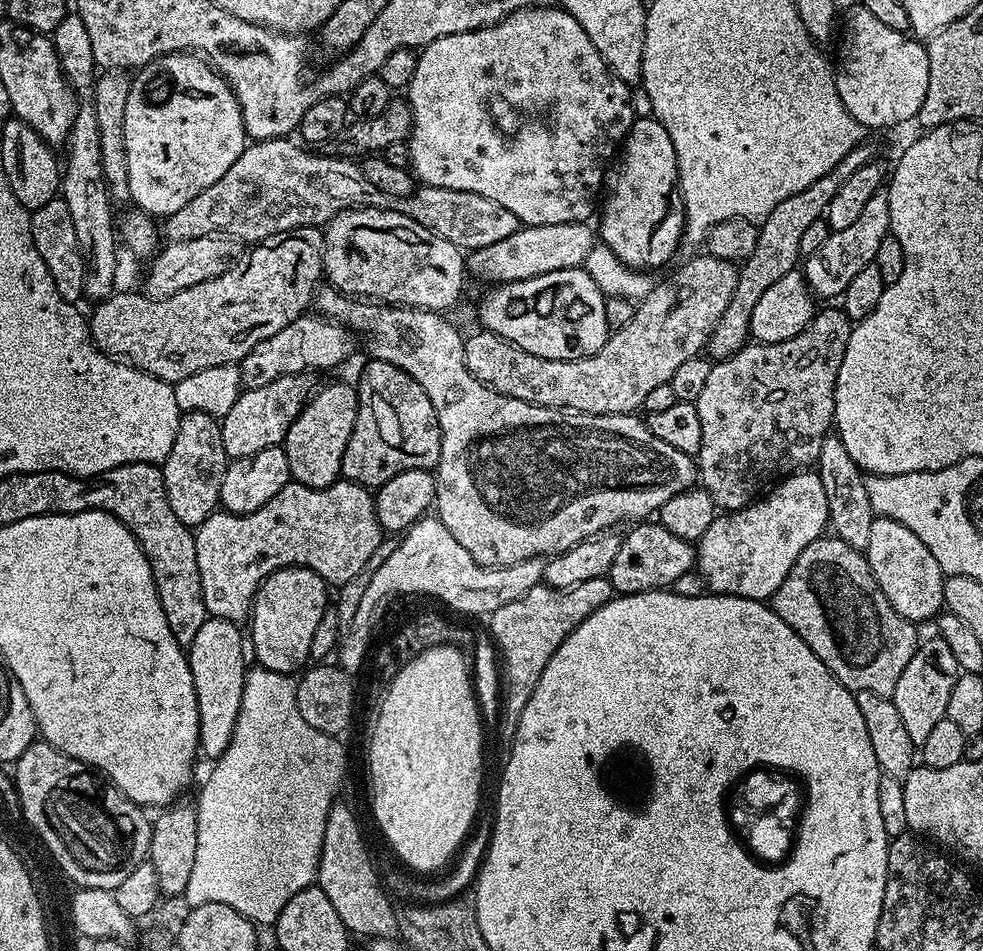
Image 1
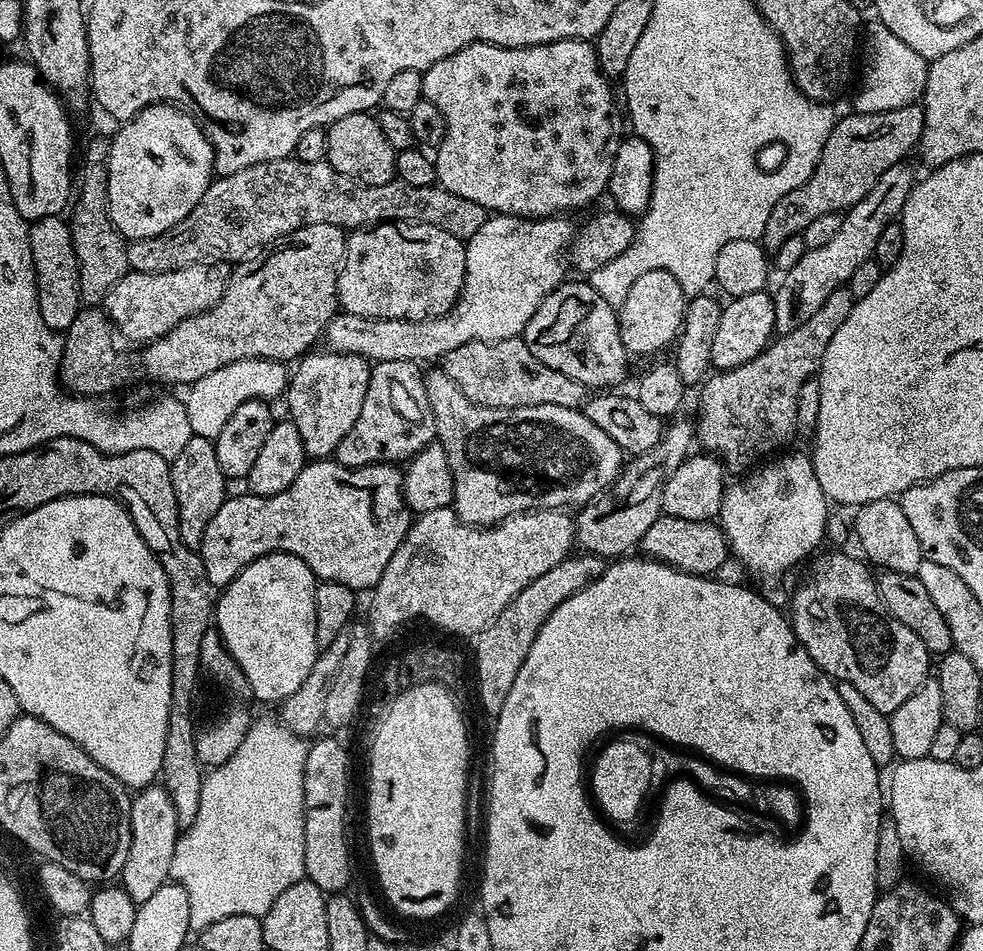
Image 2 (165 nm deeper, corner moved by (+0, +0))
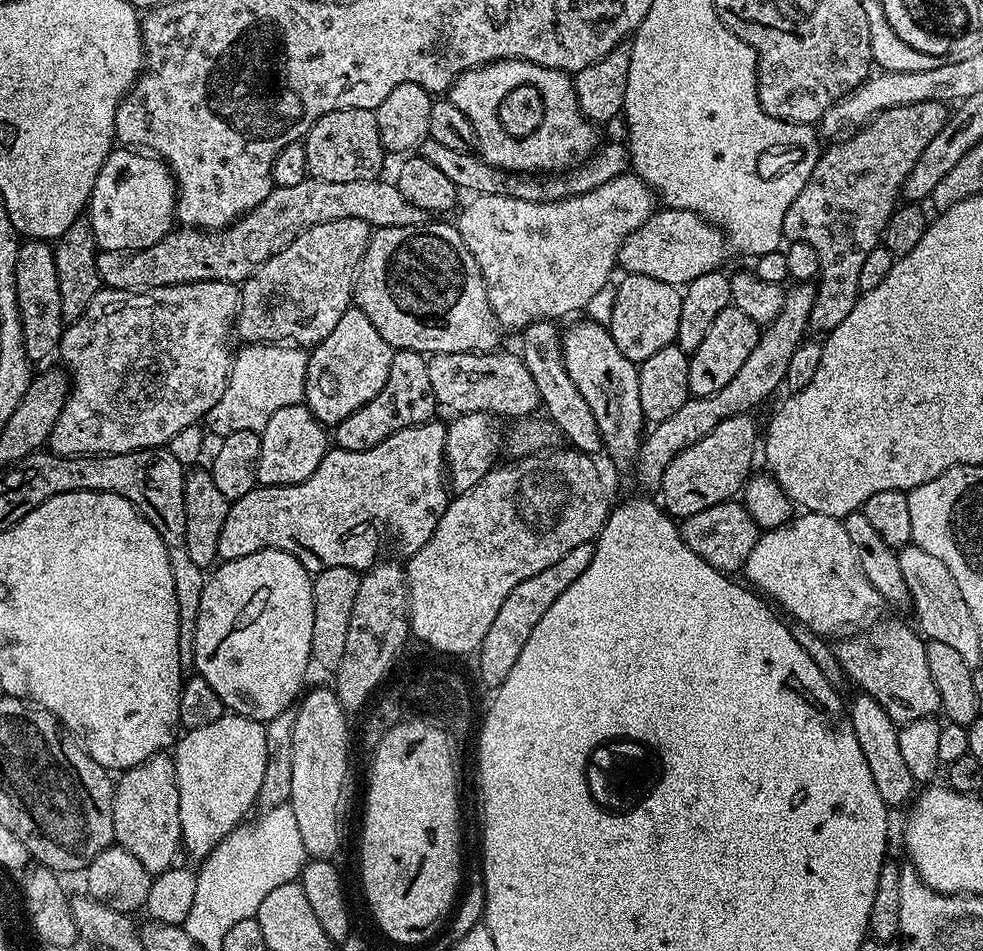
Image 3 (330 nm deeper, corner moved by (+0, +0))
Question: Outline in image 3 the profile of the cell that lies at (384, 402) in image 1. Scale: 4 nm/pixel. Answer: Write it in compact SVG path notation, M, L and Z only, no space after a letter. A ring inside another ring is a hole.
M396 350L392 354L386 386L382 386L382 390L378 390L378 394L374 394L366 406L354 410L350 418L342 418L342 422L335 425L334 444L342 450L370 450L370 446L378 446L390 438L390 434L398 434L398 430L415 424L427 424L437 415L436 412L438 405L434 390L430 387L430 370L425 353Z

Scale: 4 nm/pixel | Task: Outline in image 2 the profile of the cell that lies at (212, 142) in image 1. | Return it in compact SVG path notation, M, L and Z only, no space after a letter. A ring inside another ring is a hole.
M151 104L135 118L121 123L120 128L110 140L108 155L108 205L110 218L125 240L154 238L170 230L206 194L209 184L214 179L216 155L206 133L200 129L197 117L189 114L174 104Z

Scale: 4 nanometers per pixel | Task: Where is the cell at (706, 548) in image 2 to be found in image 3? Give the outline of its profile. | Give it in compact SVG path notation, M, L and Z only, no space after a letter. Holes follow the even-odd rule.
M736 498L718 506L710 506L710 510L698 510L698 514L683 517L679 530L686 546L690 546L690 550L694 550L698 558L725 574L736 574L743 569L746 558L750 558L750 550L754 550L754 542L761 533L752 515Z

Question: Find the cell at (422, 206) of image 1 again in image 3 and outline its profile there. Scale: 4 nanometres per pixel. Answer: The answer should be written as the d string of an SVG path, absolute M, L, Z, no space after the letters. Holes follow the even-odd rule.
M311 178L298 182L298 186L273 187L272 192L254 210L250 210L239 220L219 230L201 230L199 228L177 227L168 232L154 246L146 246L137 252L126 250L97 251L95 269L103 287L127 292L145 292L167 284L189 284L199 280L225 280L231 284L240 284L262 262L266 262L274 254L278 254L296 236L302 235L307 228L322 222L330 222L338 218L362 218L362 222L372 225L373 229L393 228L394 226L410 226L411 224L427 224L430 213L414 206L414 202L406 202L397 190L395 183L384 181L384 178L363 180L362 182L322 182Z

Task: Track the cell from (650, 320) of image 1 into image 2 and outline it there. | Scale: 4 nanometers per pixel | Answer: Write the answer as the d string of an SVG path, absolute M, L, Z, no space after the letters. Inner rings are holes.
M520 336L505 340L471 340L442 358L444 373L470 398L470 402L491 408L525 408L526 406L566 406L580 408L586 399L584 385L550 370L530 354L530 346Z

